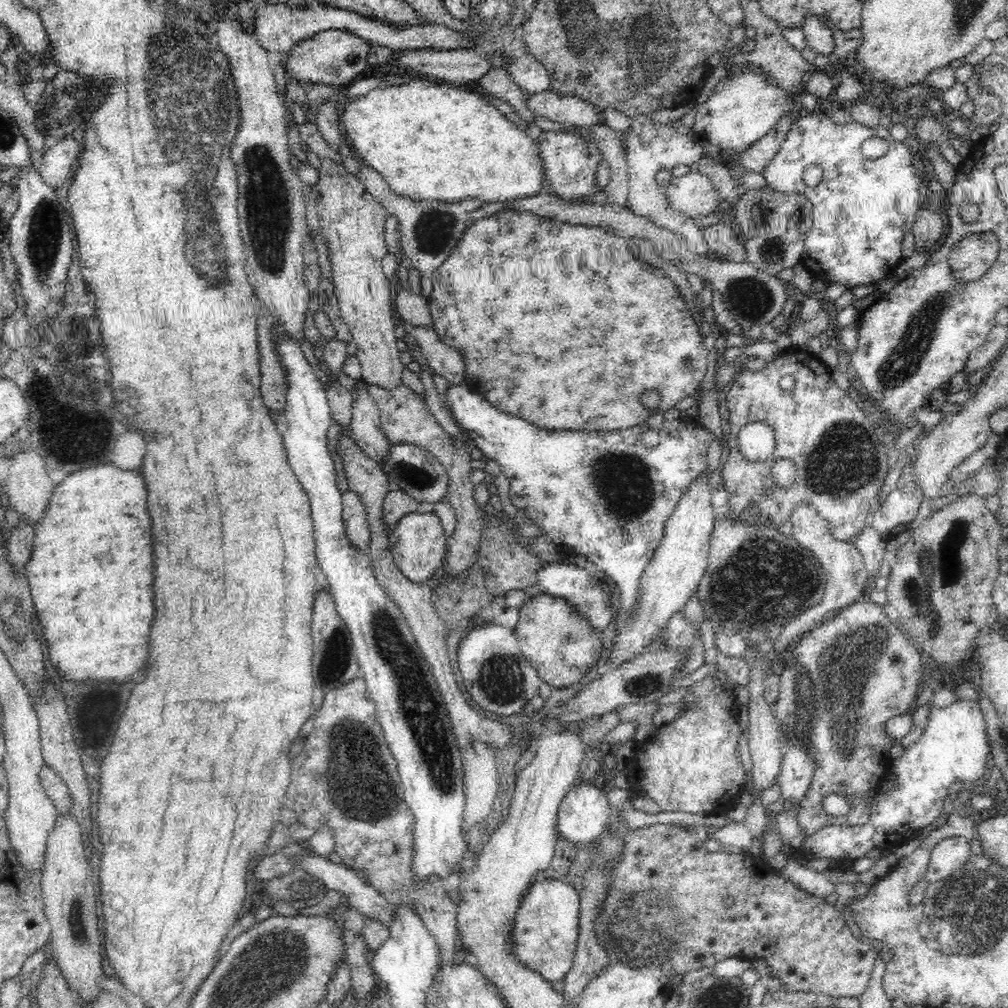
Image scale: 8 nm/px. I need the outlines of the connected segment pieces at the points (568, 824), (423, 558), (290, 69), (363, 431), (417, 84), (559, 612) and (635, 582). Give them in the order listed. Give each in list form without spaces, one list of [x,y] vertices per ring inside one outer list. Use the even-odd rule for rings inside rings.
[[[601,780],[594,783],[584,781],[574,786],[561,800],[557,810],[557,832],[564,840],[579,847],[592,843],[608,828],[612,815],[608,795],[604,794],[602,785]]]
[[[413,512],[403,516],[389,534],[389,543],[398,570],[414,584],[428,582],[447,560],[447,536],[435,512]]]
[[[340,29],[323,30],[306,40],[296,42],[290,50],[283,53],[284,67],[288,81],[296,81],[330,84],[330,85],[347,85],[351,84],[362,72],[369,70],[370,64],[366,61],[370,43],[350,31]]]
[[[362,378],[358,379],[356,384],[356,389],[351,391],[353,398],[353,414],[350,424],[352,436],[354,436],[355,441],[358,446],[360,446],[362,453],[381,463],[384,459],[387,459],[387,456],[390,454],[390,448],[392,448],[390,444],[392,442],[387,439],[387,436],[381,429],[381,418],[378,405],[374,403],[374,399],[372,399],[368,392],[369,384],[366,381],[362,381]]]
[[[413,76],[408,83],[373,88],[344,104],[341,111],[340,126],[345,137],[352,140],[353,154],[372,166],[398,196],[414,201],[438,200],[451,204],[478,198],[492,204],[514,202],[542,192],[545,169],[538,146],[472,87],[450,87],[422,76]]]
[[[546,594],[527,599],[519,609],[519,621],[513,629],[522,653],[534,664],[540,679],[552,689],[572,687],[603,659],[602,642],[592,623],[580,616],[564,600]]]
[[[449,382],[444,398],[474,453],[500,465],[509,480],[509,498],[515,508],[538,524],[554,544],[562,544],[584,554],[602,575],[610,576],[616,582],[620,590],[620,611],[616,618],[618,634],[638,606],[642,574],[664,536],[668,517],[690,481],[708,466],[707,451],[716,436],[697,423],[692,414],[675,420],[665,419],[657,429],[642,423],[610,432],[554,430],[538,428],[523,418],[494,408],[464,384]]]

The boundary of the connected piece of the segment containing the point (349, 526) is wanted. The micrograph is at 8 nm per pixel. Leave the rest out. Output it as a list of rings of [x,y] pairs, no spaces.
[[[348,490],[342,493],[342,519],[346,525],[346,537],[358,549],[369,550],[371,532],[366,507],[358,493]]]

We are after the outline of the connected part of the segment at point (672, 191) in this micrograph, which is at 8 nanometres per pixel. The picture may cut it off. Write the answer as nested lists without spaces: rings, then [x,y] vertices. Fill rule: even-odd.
[[[694,172],[674,177],[664,192],[674,211],[695,219],[717,211],[722,200],[712,182],[706,176]]]

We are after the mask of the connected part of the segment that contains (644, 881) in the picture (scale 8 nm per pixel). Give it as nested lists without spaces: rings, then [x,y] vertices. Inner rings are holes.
[[[654,824],[638,829],[630,829],[624,836],[624,844],[622,854],[619,856],[617,863],[609,872],[609,887],[607,888],[605,899],[603,900],[601,913],[596,917],[597,940],[609,952],[609,955],[615,961],[620,961],[626,966],[634,968],[642,966],[664,966],[664,960],[671,958],[672,973],[678,971],[691,971],[703,966],[713,966],[716,962],[726,960],[730,957],[738,957],[748,961],[766,960],[768,966],[772,968],[774,976],[782,982],[785,990],[798,992],[815,992],[824,994],[834,998],[858,998],[864,994],[867,989],[871,972],[873,971],[875,960],[878,956],[878,949],[867,939],[858,939],[852,935],[851,929],[846,924],[844,917],[839,911],[834,909],[834,905],[826,903],[824,898],[809,894],[806,890],[798,885],[786,880],[785,877],[778,872],[773,872],[768,865],[763,864],[759,857],[755,857],[751,852],[743,852],[741,854],[728,854],[724,851],[718,852],[716,855],[704,847],[704,843],[696,837],[694,830],[677,826],[674,824]],[[726,898],[734,900],[733,904],[726,907]]]

